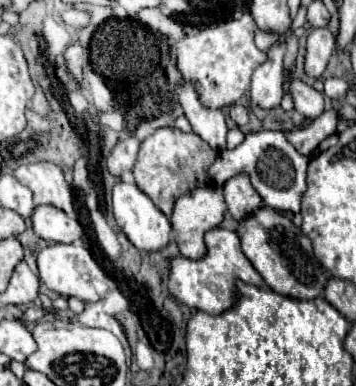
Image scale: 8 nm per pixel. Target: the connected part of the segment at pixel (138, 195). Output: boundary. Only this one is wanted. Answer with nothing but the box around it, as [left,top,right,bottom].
[112,184,172,252]

